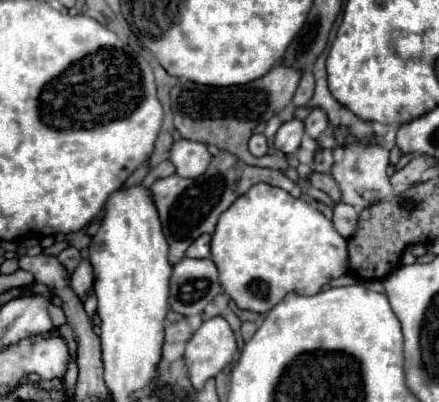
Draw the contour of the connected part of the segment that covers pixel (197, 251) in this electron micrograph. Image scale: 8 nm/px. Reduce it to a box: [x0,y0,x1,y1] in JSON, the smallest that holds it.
[185,234,211,258]

